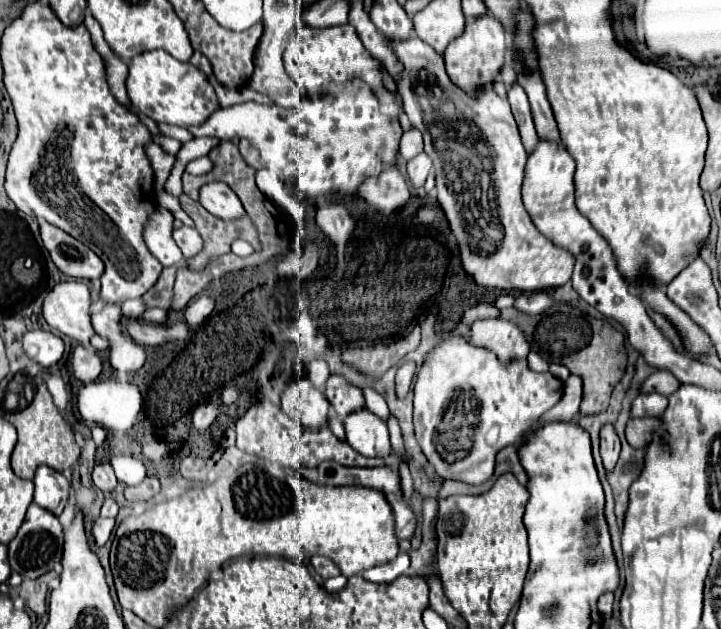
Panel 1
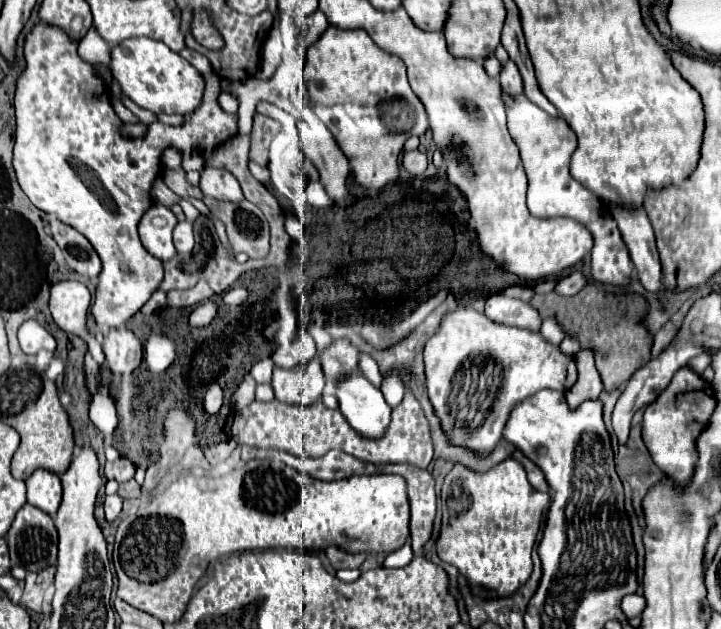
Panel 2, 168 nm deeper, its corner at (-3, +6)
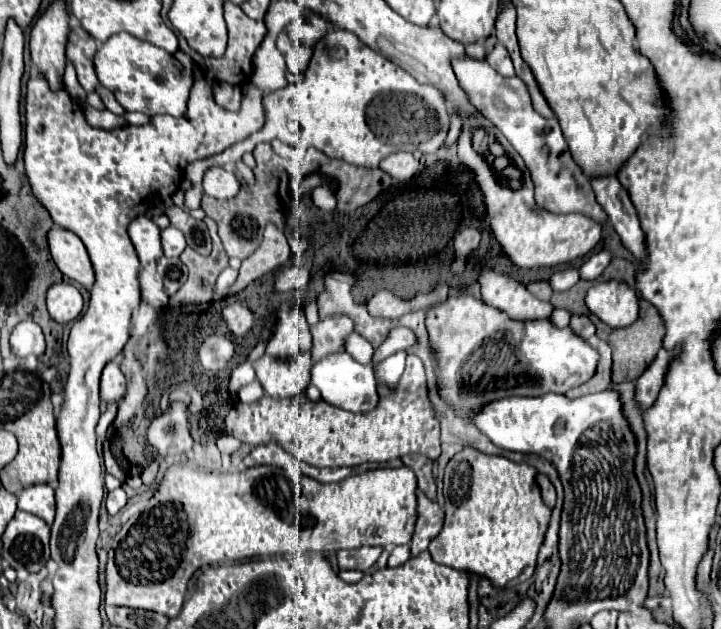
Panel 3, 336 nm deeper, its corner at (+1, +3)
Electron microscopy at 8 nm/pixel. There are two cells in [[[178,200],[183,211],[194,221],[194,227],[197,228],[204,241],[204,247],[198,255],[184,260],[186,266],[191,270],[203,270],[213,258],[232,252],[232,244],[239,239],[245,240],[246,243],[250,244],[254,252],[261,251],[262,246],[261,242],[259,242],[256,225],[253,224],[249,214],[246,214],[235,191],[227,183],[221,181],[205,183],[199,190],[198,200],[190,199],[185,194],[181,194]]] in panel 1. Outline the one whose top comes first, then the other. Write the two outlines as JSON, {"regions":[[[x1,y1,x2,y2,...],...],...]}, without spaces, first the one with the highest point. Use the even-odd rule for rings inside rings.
{"regions":[[[212,181,201,186,198,203,201,203,208,213,224,221,239,219,246,214,235,191,221,181]],[[181,194,181,197,178,197,178,200,183,211,185,211,191,220,194,221,194,227,197,228,197,231,199,231,199,234,201,234,201,238,203,238,204,241,204,247,198,255,184,260,186,266,191,270,203,270,213,258,218,258,218,255,232,252,232,244,239,239,245,240,246,243,250,244,250,247,254,252,261,251,262,246,261,242,259,242,258,230,256,229,256,225,254,225,253,221,250,219,249,214,245,214,239,219,224,221,224,219,208,213,203,205,198,203,198,200,190,199,188,195]]]}

